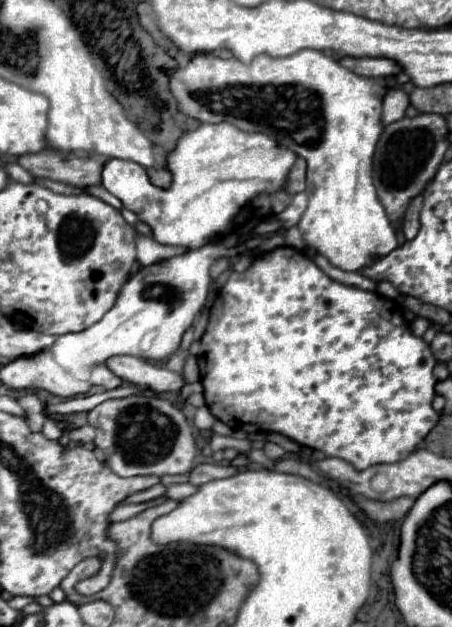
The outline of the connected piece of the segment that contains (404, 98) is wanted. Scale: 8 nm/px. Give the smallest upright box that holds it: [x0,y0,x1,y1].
[382,90,410,124]

